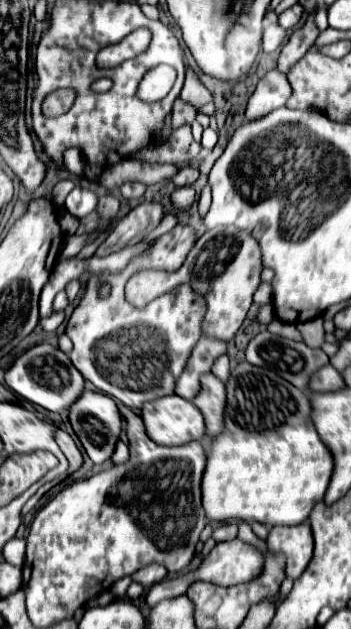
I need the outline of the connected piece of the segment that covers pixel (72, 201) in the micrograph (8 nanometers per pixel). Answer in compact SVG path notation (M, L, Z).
M74 187L70 191L70 195L66 197L66 203L64 203L68 213L72 213L78 219L92 213L96 209L96 205L98 205L96 193L92 193L90 189L84 189L84 187Z

